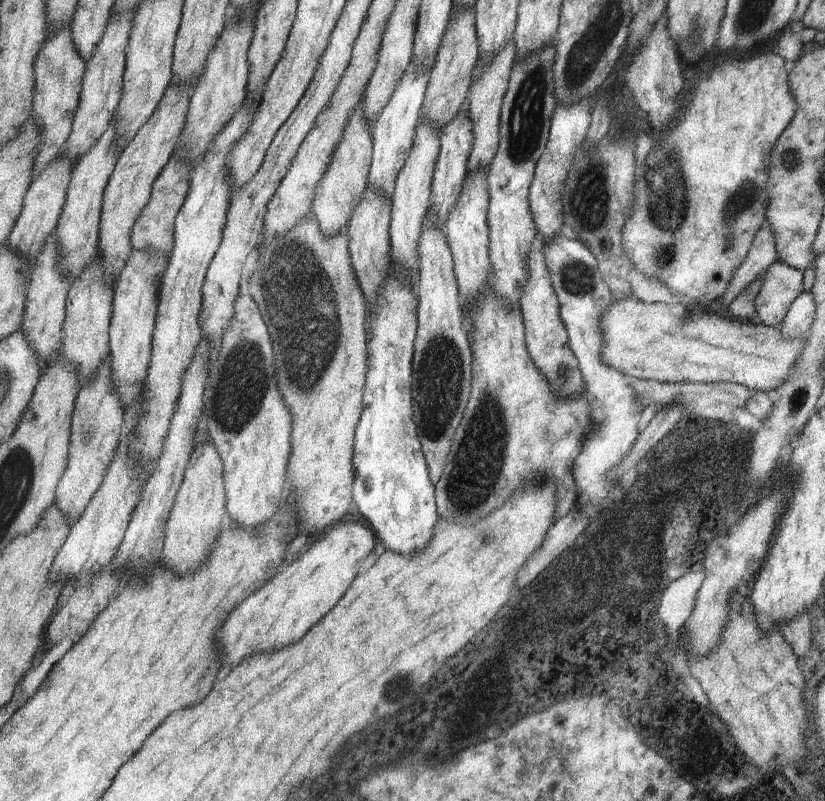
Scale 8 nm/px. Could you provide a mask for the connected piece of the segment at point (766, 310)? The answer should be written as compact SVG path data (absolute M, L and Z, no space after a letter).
M775 261L765 270L754 298L754 312L761 323L779 331L789 305L802 291L802 271Z

